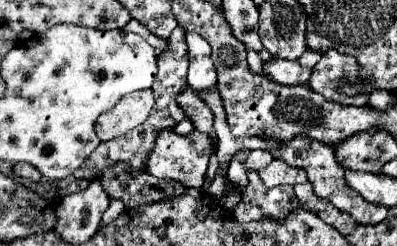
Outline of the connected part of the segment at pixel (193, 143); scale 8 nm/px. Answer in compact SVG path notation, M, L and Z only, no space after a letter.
M163 129L155 141L151 155L149 155L147 173L155 175L159 179L175 179L175 181L183 183L185 187L197 187L199 189L203 185L209 155L211 155L211 141L205 133L193 131L189 137L179 137L173 129Z

